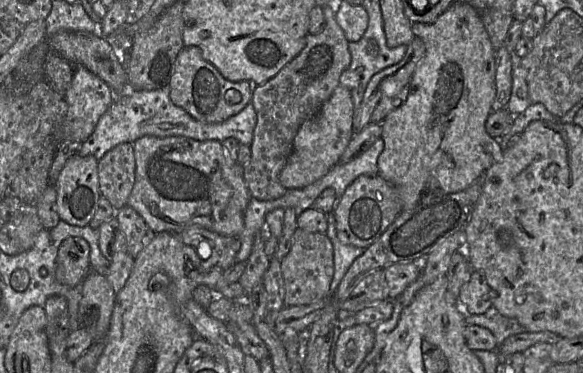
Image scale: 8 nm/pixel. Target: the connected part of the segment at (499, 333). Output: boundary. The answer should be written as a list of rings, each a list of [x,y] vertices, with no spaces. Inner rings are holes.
[[[495,311],[482,315],[465,314],[467,325],[476,325],[487,328],[495,337],[497,346],[500,346],[508,337],[526,332],[525,328],[513,318],[502,316]]]

